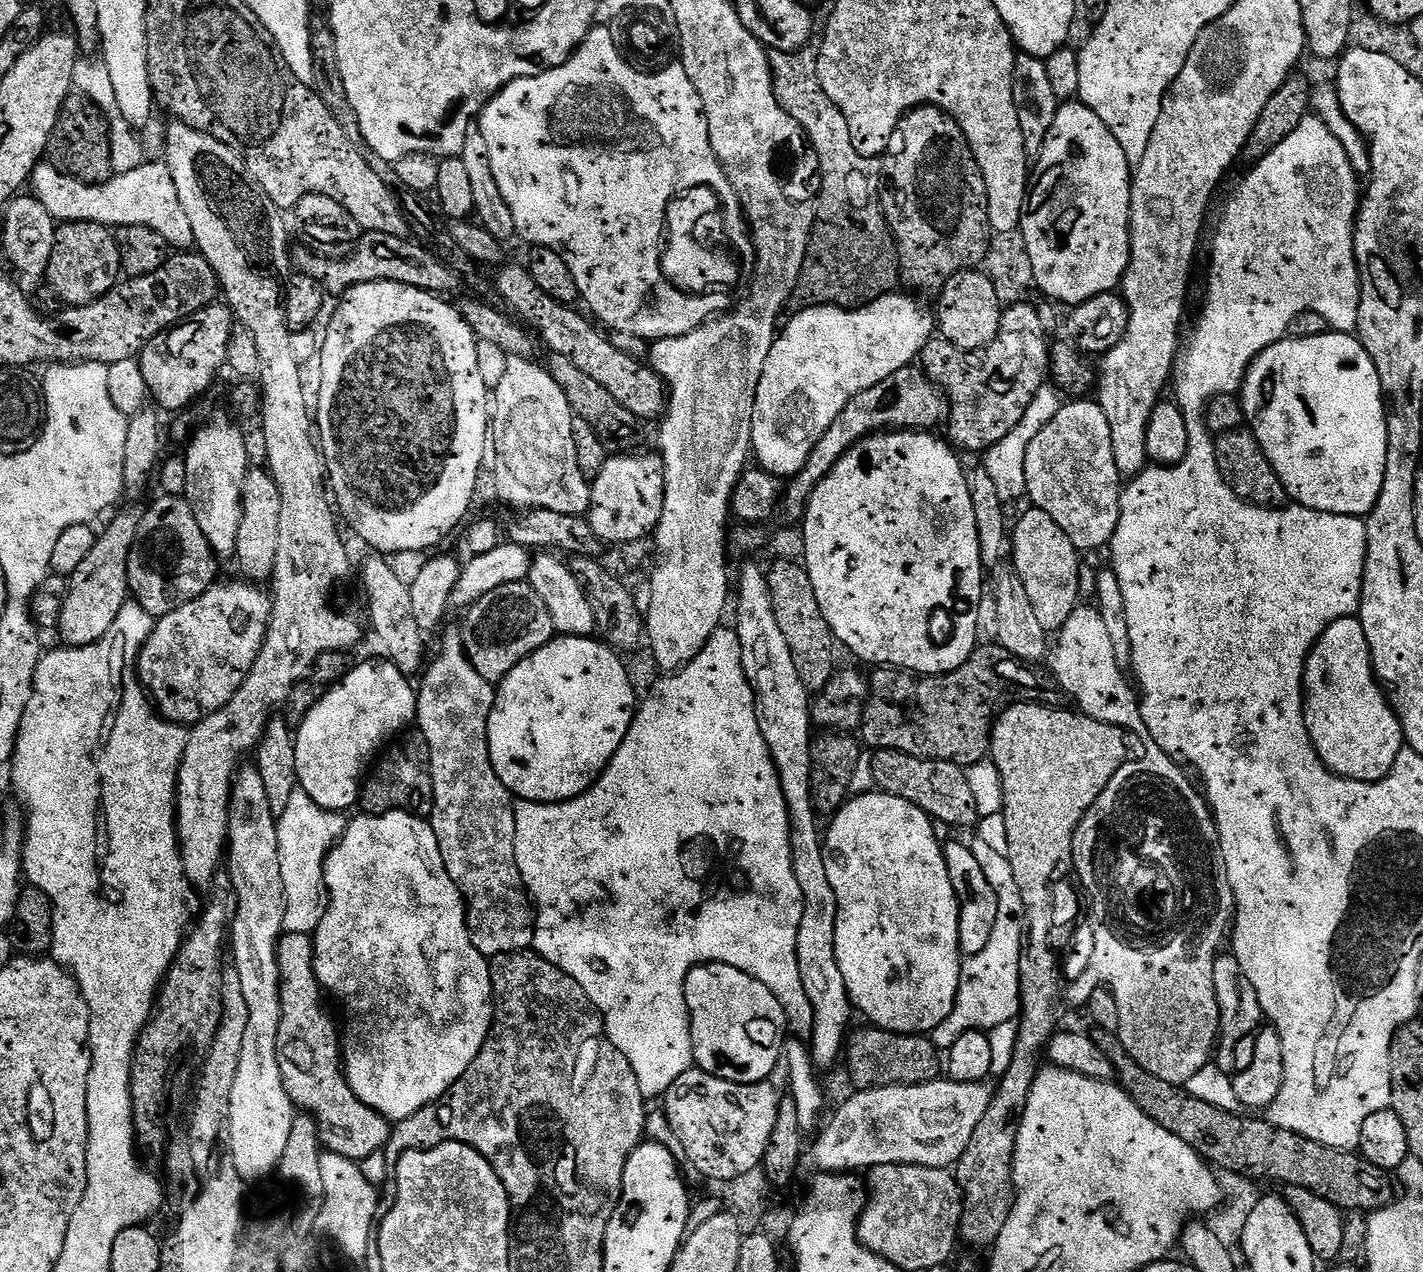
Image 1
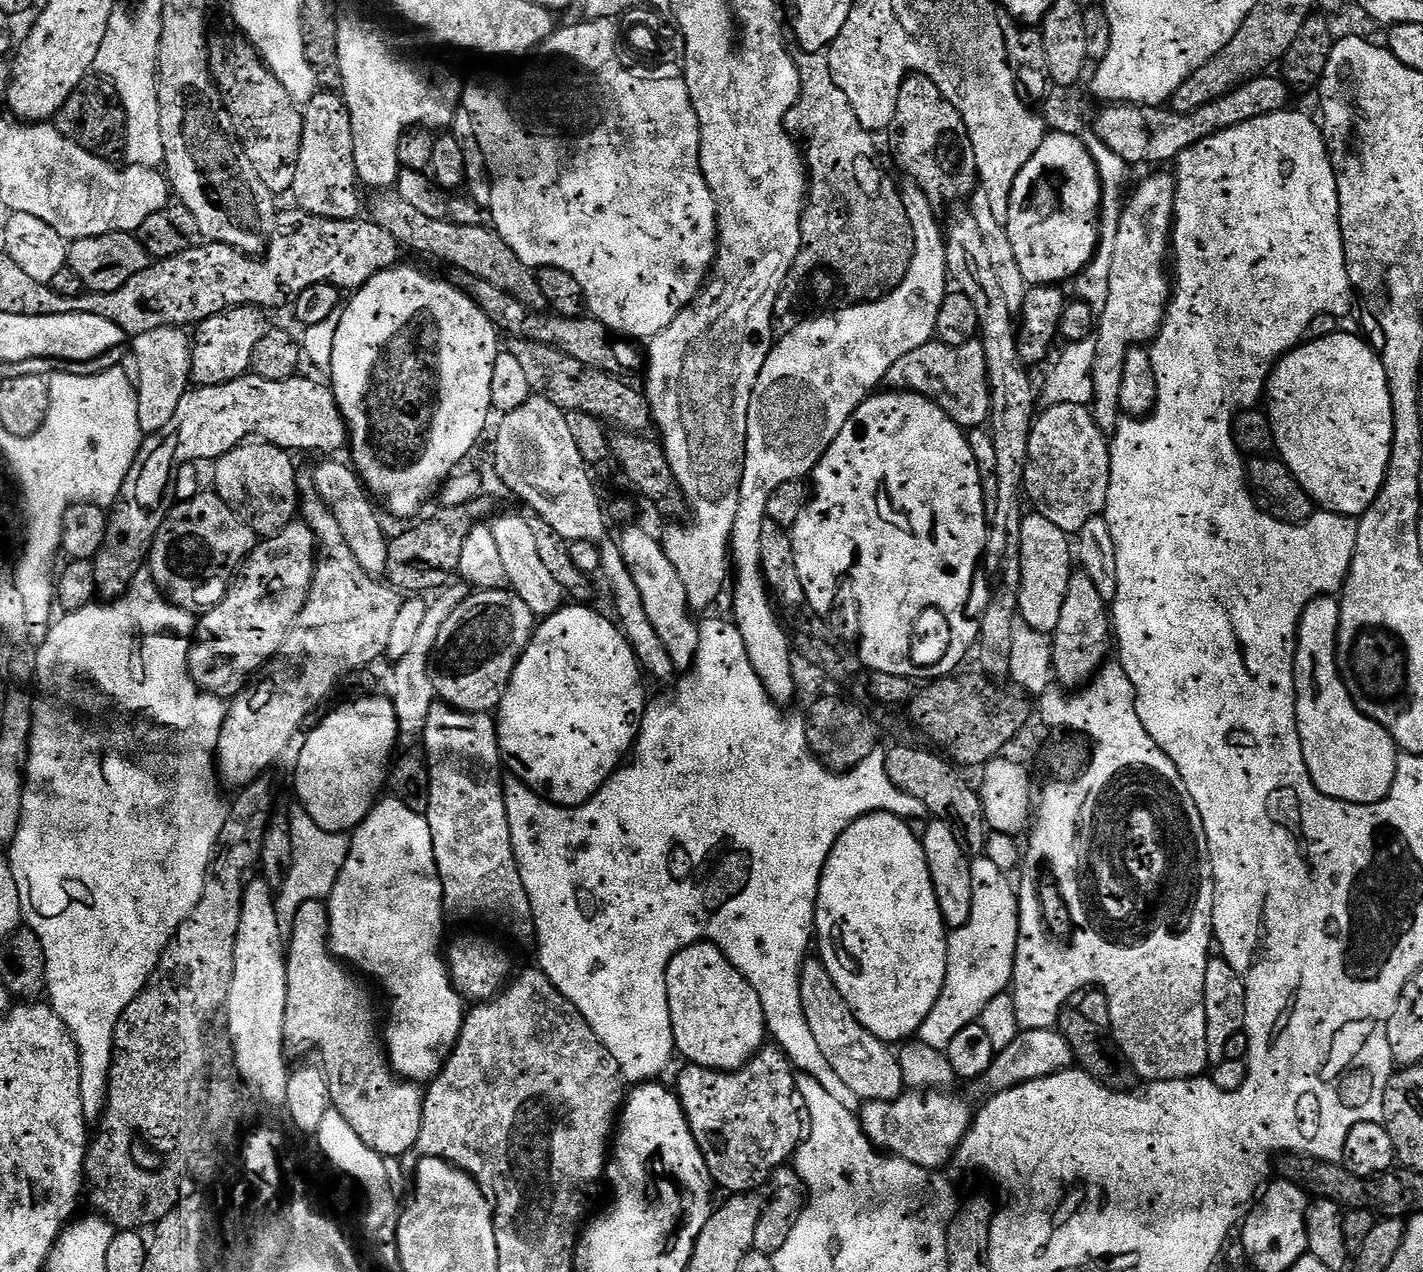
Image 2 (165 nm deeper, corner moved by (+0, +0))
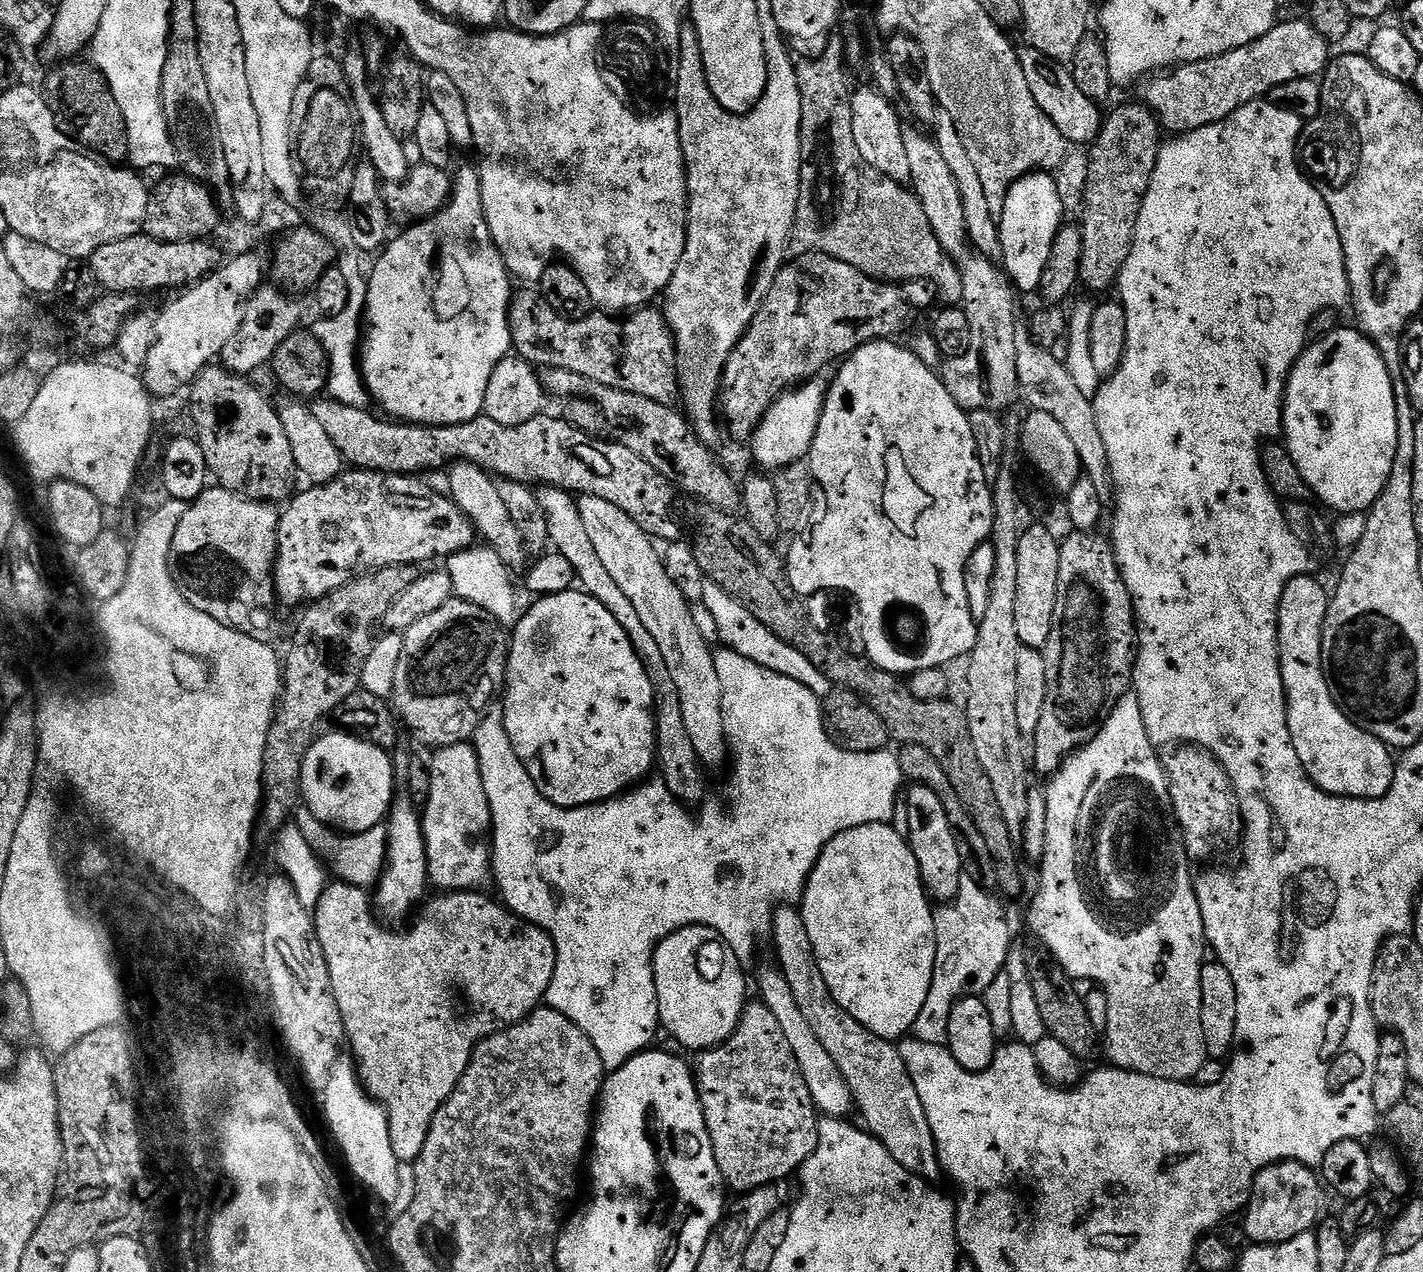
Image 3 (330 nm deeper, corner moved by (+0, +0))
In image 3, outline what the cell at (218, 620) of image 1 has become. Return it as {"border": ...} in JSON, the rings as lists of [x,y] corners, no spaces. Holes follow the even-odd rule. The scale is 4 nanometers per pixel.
{"border":[[[348,470],[329,484],[308,486],[305,492],[299,492],[291,497],[287,505],[289,508],[280,512],[274,583],[281,605],[304,606],[321,600],[343,584],[378,568],[395,564],[424,566],[427,560],[443,561],[455,552],[473,547],[478,540],[475,525],[452,501],[452,497],[435,492],[427,479],[416,474],[404,476],[389,472]]]}

